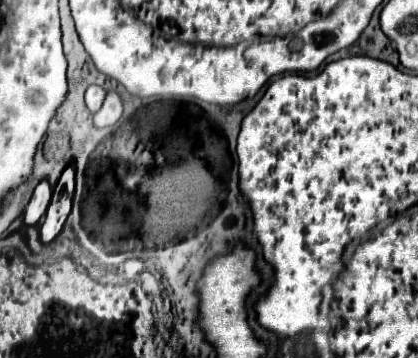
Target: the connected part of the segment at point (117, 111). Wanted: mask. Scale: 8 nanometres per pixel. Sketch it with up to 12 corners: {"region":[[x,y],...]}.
{"region":[[109,92],[93,126],[113,126],[123,114],[117,92]]}

